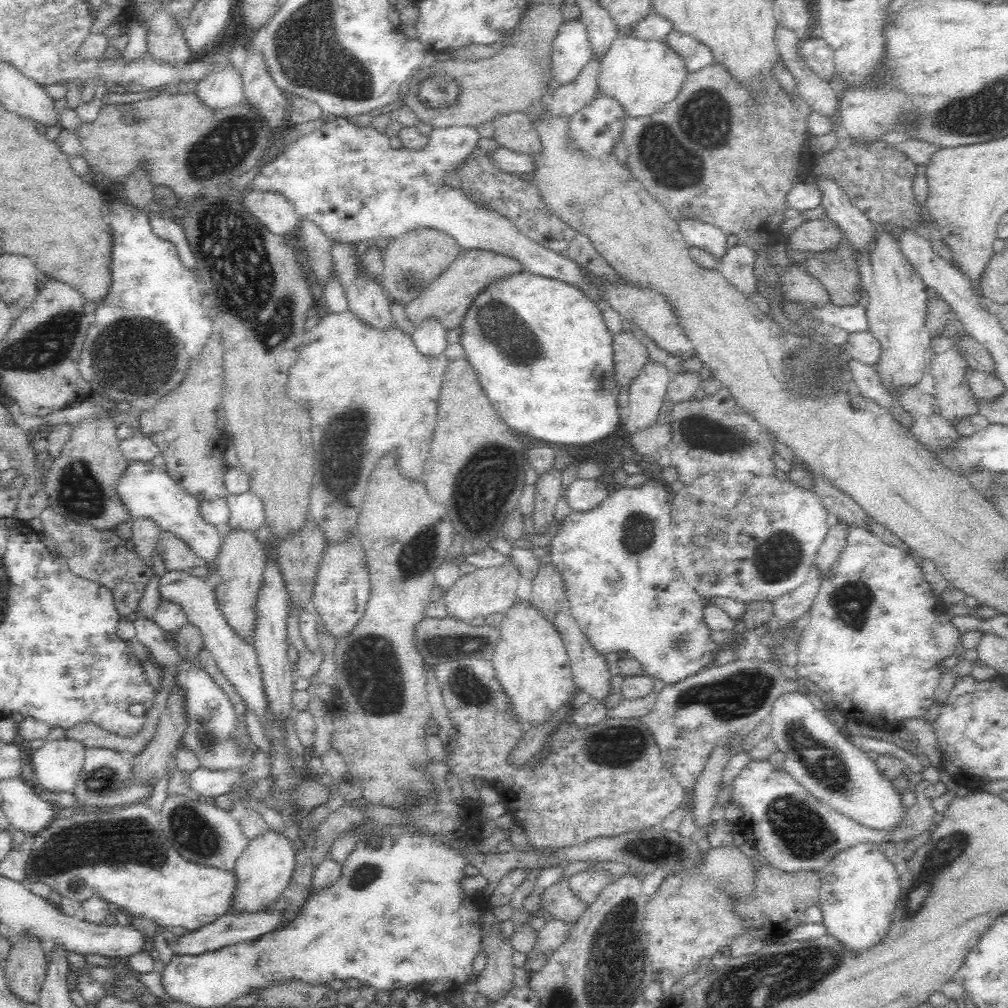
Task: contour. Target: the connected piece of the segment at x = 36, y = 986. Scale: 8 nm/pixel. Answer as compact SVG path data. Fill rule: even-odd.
M28 930L11 946L4 968L8 985L22 999L38 1003L41 984L47 976L47 945Z

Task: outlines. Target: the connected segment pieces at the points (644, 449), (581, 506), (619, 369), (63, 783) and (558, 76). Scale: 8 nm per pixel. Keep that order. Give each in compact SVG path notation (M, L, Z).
M656 422L643 432L631 436L630 443L635 453L639 453L644 460L652 459L653 454L672 441L673 429L671 424Z
M576 478L566 486L562 496L573 511L587 511L600 504L607 492L600 481Z
M621 329L613 334L614 373L620 386L628 386L648 362L650 354L646 344L640 342L632 332Z
M78 739L46 740L30 759L36 783L52 793L74 794L86 750L84 741Z
M580 19L564 22L552 44L552 79L558 85L572 83L588 65L592 54L586 27Z

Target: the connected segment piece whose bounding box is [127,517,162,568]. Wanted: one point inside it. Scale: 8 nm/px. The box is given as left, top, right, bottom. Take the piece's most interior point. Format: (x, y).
(146, 532)

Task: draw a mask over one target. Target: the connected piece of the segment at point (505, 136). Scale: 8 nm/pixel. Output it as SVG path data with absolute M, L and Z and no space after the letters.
M525 112L502 114L491 121L499 146L533 158L542 154L540 135Z

